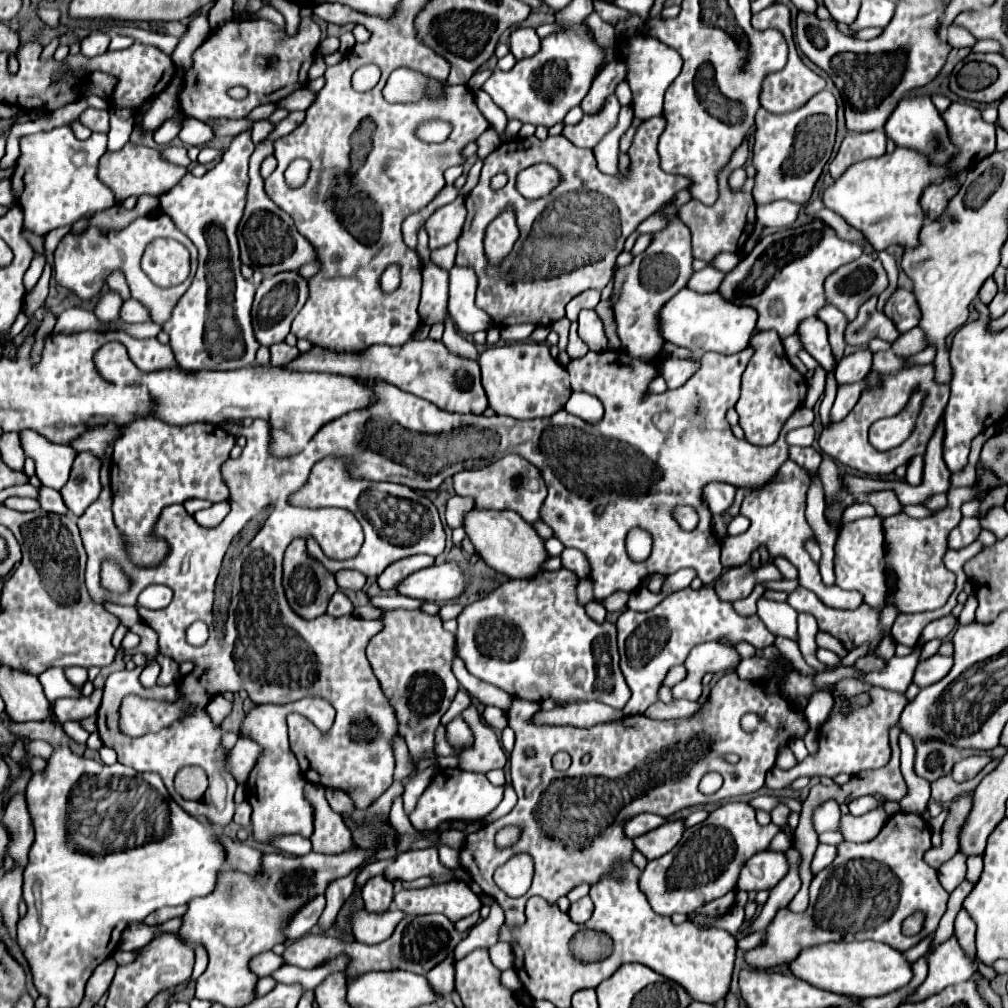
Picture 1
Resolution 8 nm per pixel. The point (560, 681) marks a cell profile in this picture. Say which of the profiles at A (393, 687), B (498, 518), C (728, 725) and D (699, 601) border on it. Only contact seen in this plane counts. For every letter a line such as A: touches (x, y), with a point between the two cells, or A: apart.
A: touches (455, 645)
B: touches (527, 578)
C: touches (527, 699)
D: touches (620, 668)

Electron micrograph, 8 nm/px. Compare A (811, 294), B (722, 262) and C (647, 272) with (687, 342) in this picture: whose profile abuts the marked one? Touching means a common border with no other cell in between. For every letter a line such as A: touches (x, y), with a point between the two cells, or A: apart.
A: touches (742, 304)
B: apart
C: touches (661, 309)

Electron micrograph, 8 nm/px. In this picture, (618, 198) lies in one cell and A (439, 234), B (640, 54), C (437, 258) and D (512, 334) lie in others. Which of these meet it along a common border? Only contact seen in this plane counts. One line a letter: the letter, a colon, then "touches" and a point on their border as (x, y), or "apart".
A: touches (465, 217)
B: touches (652, 117)
C: touches (456, 252)
D: touches (519, 323)

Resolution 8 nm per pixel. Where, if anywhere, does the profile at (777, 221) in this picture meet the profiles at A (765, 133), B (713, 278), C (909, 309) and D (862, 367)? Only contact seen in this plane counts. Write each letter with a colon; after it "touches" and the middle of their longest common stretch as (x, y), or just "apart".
A: touches (781, 199)
B: apart
C: apart
D: apart

